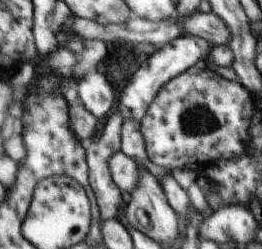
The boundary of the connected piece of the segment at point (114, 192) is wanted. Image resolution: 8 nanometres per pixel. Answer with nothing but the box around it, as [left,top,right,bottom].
[86,111,126,220]

